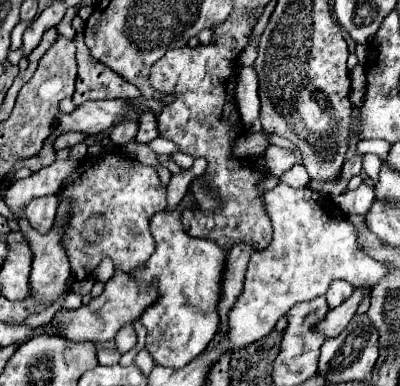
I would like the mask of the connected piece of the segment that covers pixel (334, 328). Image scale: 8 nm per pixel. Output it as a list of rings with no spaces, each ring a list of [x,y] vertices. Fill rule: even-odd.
[[[368,284],[358,286],[358,288],[352,292],[352,296],[350,296],[348,300],[344,300],[340,306],[328,310],[324,322],[322,322],[318,328],[320,328],[328,338],[330,338],[330,336],[338,336],[338,334],[348,326],[348,322],[350,322],[352,316],[356,314],[358,304],[362,302],[364,294],[370,292],[370,288],[372,288],[372,286],[368,286]]]

